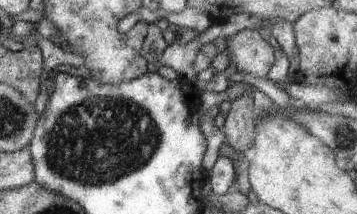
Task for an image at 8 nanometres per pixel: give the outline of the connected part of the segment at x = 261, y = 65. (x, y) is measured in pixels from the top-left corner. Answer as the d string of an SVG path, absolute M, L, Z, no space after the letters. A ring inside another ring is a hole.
M245 29L227 38L224 51L234 61L236 69L253 77L267 78L273 66L275 49L258 30Z

